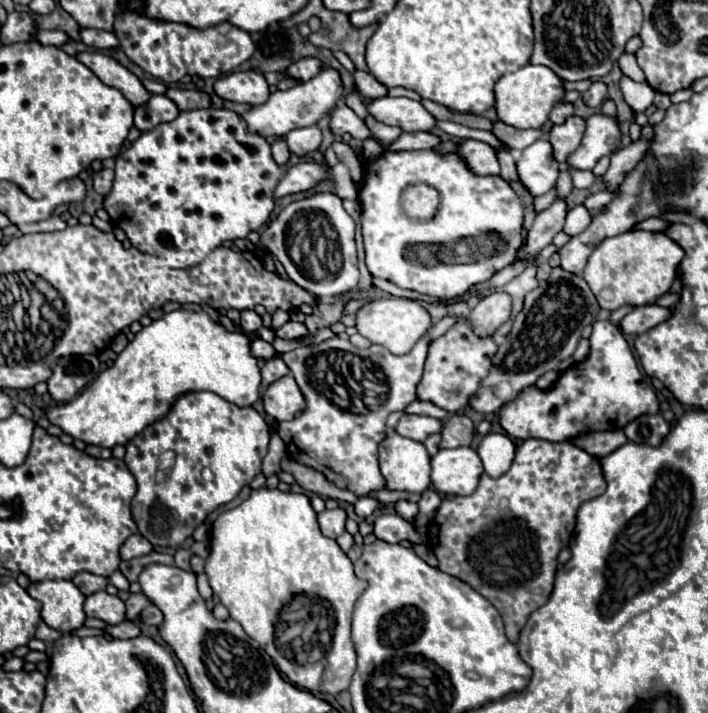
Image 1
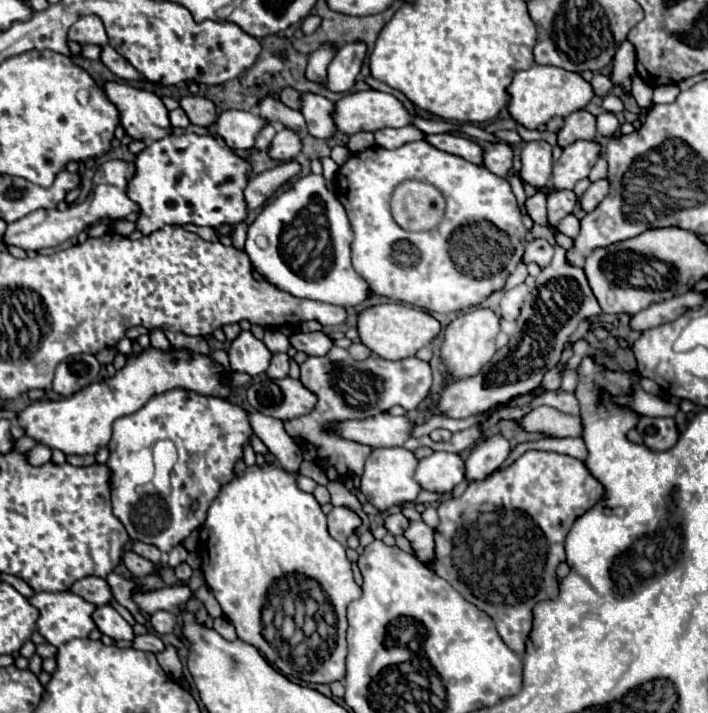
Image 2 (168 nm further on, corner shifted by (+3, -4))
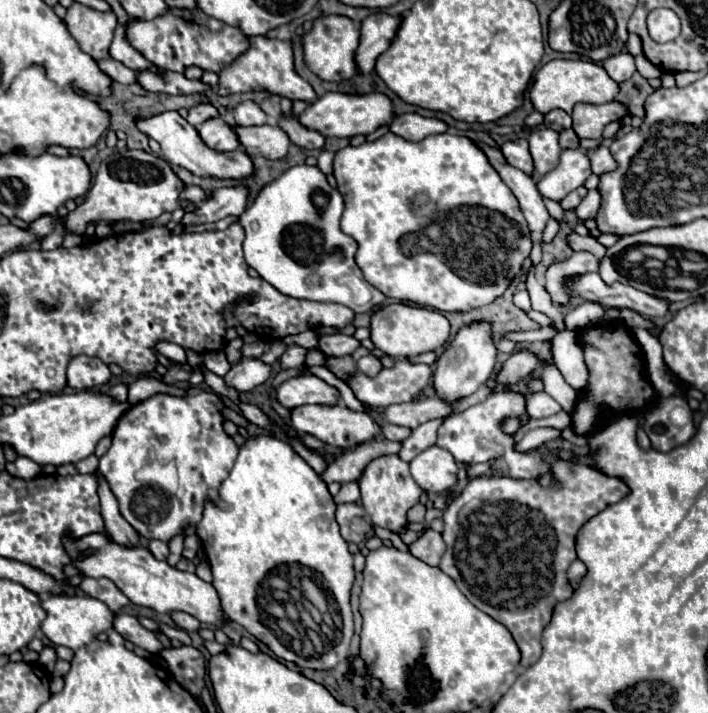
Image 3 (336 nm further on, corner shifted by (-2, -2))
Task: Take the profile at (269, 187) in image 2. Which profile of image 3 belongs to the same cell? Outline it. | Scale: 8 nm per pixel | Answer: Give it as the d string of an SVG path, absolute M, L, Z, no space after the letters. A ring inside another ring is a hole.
M243 184L219 188L193 214L185 214L183 224L213 224L225 216L241 216L247 210L247 200L249 188Z

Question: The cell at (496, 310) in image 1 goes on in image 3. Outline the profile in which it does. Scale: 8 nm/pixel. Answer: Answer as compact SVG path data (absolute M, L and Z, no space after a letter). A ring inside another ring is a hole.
M473 320L471 324L465 324L457 332L453 342L449 342L449 346L445 348L445 352L439 356L435 364L433 384L435 384L437 396L441 396L443 400L451 400L451 402L471 396L473 392L477 392L481 386L487 384L493 372L493 366L495 366L495 358L497 358L497 346L493 340L491 322Z

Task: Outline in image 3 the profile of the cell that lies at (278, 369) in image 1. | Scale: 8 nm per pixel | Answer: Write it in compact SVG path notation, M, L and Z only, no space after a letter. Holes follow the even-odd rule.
M287 346L287 350L279 358L279 364L281 364L283 370L299 368L305 362L305 354L307 354L307 350L301 348L301 346Z

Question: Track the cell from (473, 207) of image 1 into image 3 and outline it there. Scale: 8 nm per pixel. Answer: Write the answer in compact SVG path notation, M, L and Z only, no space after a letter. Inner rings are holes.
M387 132L375 142L345 146L335 154L333 168L337 190L345 200L341 230L359 244L355 262L361 268L363 278L389 298L429 306L439 312L475 310L503 296L531 252L529 228L515 194L503 184L485 154L469 138L445 132L427 136L421 142L407 142ZM421 190L427 192L431 202L415 212L411 200L415 192ZM439 224L453 224L455 234L449 234L447 230L427 230L429 226Z

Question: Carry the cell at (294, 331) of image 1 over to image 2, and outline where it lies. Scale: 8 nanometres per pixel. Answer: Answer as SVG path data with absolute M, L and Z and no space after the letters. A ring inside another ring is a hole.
M298 332L290 336L290 342L296 350L306 352L308 356L326 356L328 350L334 346L334 342L324 332Z

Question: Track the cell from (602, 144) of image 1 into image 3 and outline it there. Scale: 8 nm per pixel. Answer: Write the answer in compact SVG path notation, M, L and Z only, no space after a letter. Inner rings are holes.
M569 148L561 152L559 166L545 176L541 176L537 188L541 196L551 200L563 200L569 192L583 186L583 182L591 176L591 164L583 150Z

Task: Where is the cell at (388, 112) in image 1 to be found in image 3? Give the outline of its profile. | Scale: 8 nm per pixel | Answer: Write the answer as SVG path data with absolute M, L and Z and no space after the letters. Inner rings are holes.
M327 92L321 96L315 104L311 104L299 118L303 126L317 130L323 136L335 136L335 138L351 138L357 134L371 134L379 126L391 124L393 120L393 102L381 94L381 92L371 92L371 94L343 94L343 92Z

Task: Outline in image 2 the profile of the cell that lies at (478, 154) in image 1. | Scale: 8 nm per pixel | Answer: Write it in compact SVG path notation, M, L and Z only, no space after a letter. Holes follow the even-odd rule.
M498 142L498 144L490 144L484 148L484 166L490 172L498 174L500 178L508 178L512 160L514 160L514 150L510 148L510 144Z

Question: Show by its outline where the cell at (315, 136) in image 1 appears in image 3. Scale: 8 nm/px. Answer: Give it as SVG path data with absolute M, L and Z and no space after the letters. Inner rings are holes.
M235 126L235 130L239 134L241 144L247 148L251 156L255 156L257 152L263 158L281 160L287 156L291 148L287 132L283 132L279 126L249 126L249 128Z

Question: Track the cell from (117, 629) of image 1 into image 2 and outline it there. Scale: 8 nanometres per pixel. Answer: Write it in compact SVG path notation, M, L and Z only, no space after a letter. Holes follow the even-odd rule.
M144 634L134 638L134 648L136 650L146 650L146 652L164 652L164 644L156 634Z

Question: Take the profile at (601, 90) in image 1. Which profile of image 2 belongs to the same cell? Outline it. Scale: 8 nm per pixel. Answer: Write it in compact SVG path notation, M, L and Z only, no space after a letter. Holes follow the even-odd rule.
M598 72L598 74L594 74L594 78L592 78L592 86L594 86L596 96L606 96L606 94L612 90L614 82L612 82L610 76L604 76L604 74Z

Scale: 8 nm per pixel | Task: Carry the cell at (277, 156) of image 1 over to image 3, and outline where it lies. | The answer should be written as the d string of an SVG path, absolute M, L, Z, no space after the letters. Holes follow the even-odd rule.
M247 100L235 108L235 124L263 126L263 124L267 124L267 114L255 102Z

